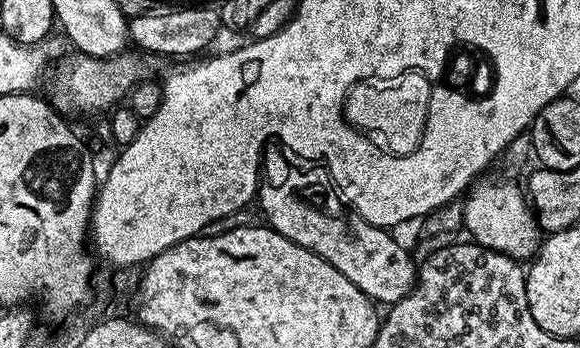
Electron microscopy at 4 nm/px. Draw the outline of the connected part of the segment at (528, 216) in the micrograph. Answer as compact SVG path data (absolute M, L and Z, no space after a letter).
M495 177L479 180L467 192L462 203L462 223L473 240L482 247L488 247L503 255L509 255L517 261L531 260L539 251L542 242L540 224L536 221L536 212L532 210L532 204L523 186L519 182Z

